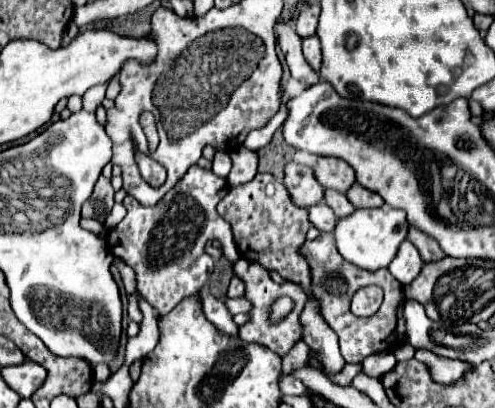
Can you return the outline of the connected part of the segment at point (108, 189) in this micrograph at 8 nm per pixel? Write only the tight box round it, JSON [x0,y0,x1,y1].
[83,176,115,222]

